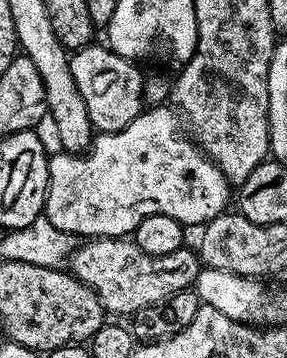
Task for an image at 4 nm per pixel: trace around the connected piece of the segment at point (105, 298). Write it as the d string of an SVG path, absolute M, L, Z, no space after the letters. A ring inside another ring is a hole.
M91 237L80 242L69 256L70 274L85 285L89 285L89 289L93 289L97 293L104 312L111 314L112 311L115 314L112 316L115 317L123 317L119 315L134 316L135 312L145 309L157 301L165 301L173 293L194 288L195 278L199 276L200 270L198 254L192 248L190 251L190 246L185 245L173 253L165 253L165 257L153 257L149 253L145 253L145 249L137 246L134 238L131 237L117 239Z

